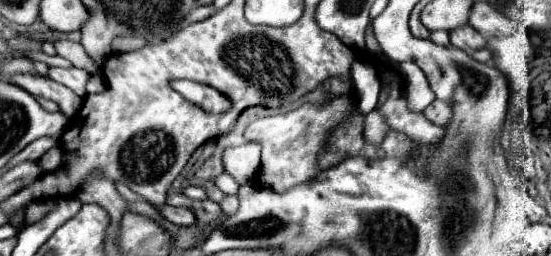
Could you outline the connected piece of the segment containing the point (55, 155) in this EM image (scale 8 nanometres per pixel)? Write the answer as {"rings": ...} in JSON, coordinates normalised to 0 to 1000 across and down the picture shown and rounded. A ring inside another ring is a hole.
{"rings":[[[94,574],[91,590],[83,590],[69,625],[71,645],[89,672],[100,668],[113,645],[114,590],[109,574]]]}

